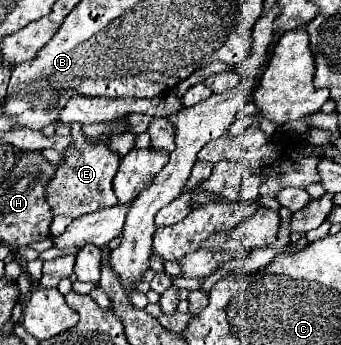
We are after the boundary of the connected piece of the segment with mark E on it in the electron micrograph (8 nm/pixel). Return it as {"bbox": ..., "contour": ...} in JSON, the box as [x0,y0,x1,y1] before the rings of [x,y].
{"bbox":[47,123,119,237],"contour":[[[71,123],[71,145],[61,151],[63,161],[55,165],[55,175],[47,183],[47,203],[53,211],[53,223],[49,227],[51,237],[61,235],[73,219],[79,219],[85,213],[93,213],[101,207],[113,207],[117,205],[117,197],[113,193],[113,177],[119,167],[119,155],[109,149],[109,141],[93,141],[83,133],[81,123]]]}

